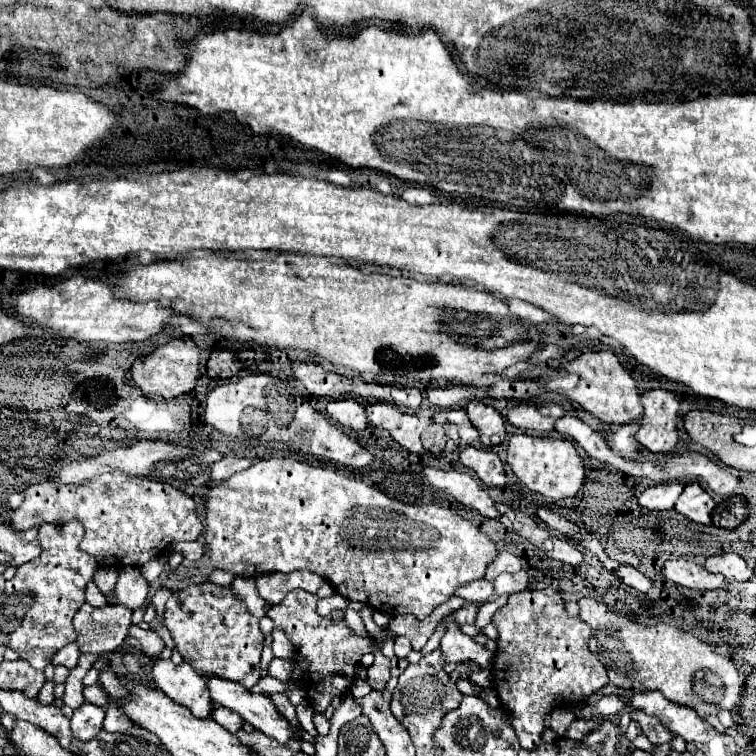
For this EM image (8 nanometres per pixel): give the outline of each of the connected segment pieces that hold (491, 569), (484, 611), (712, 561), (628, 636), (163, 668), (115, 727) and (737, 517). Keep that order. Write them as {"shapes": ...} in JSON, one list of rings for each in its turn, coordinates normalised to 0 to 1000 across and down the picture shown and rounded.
{"shapes":[[[[661,729],[656,742],[646,747],[643,753],[643,766],[656,766],[661,758],[683,758],[688,755],[690,747],[688,747],[688,739],[683,734],[677,734],[675,729]]],[[[661,787],[661,790],[656,790],[653,795],[640,798],[640,800],[635,803],[635,808],[632,808],[630,827],[646,827],[646,824],[648,824],[648,819],[651,819],[651,813],[653,813],[653,808],[656,808],[656,806],[661,806],[661,803],[669,798],[669,792],[672,792],[672,787]]],[[[974,731],[944,734],[934,739],[931,750],[942,758],[955,758],[963,769],[989,769],[997,761],[997,753],[992,753],[987,742]]],[[[767,792],[765,800],[767,800],[767,816],[783,832],[780,861],[788,864],[791,872],[802,880],[807,903],[812,903],[815,909],[825,911],[828,917],[849,917],[849,914],[870,911],[878,917],[881,925],[915,935],[926,948],[931,948],[934,943],[950,946],[952,938],[966,938],[976,930],[976,919],[981,917],[981,901],[976,885],[971,882],[968,874],[950,866],[937,851],[926,848],[915,837],[881,824],[870,824],[870,827],[839,824],[831,816],[807,808],[799,798],[791,798],[786,792]]],[[[206,872],[201,882],[206,909],[228,927],[249,935],[259,948],[270,951],[280,943],[280,925],[275,925],[275,909],[267,893],[254,888],[251,877],[230,880],[225,872]]],[[[146,930],[146,935],[140,935],[140,951],[138,951],[138,964],[140,967],[169,967],[175,962],[175,951],[169,951],[169,946],[164,946],[161,940],[156,940],[153,930]]],[[[971,655],[947,668],[947,673],[942,679],[942,692],[955,700],[974,700],[979,692],[987,689],[987,684],[989,684],[989,673],[987,673],[981,657]]]]}

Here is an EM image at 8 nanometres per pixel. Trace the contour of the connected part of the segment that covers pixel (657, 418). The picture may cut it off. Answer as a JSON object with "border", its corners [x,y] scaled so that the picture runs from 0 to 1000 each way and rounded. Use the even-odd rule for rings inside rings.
{"border":[[[860,515],[849,522],[852,552],[841,581],[862,599],[884,599],[897,586],[897,538],[899,530],[889,517]]]}

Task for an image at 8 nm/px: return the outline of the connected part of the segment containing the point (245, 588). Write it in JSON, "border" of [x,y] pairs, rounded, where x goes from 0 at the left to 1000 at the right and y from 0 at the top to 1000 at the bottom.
{"border":[[[315,763],[315,766],[307,771],[307,776],[315,782],[315,787],[320,790],[320,795],[323,795],[325,803],[331,806],[331,811],[336,811],[336,816],[347,819],[347,816],[354,811],[357,803],[352,800],[352,795],[344,792],[333,763]]]}

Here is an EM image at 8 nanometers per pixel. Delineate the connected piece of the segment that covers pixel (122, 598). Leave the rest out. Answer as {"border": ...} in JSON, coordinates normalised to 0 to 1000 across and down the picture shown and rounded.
{"border":[[[161,750],[159,763],[153,771],[151,790],[156,792],[156,800],[167,800],[175,808],[183,806],[198,784],[198,776],[193,766],[185,761],[183,750]]]}

